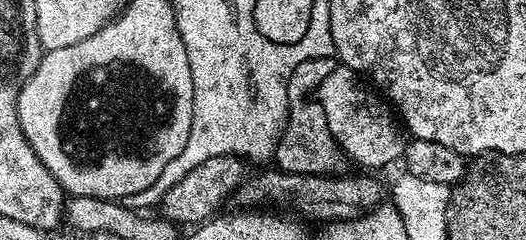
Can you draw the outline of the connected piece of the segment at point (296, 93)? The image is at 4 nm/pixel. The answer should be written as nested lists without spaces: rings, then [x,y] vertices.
[[[319,56],[316,60],[307,60],[298,65],[294,74],[290,74],[288,83],[288,123],[284,125],[284,133],[276,144],[274,164],[279,171],[300,173],[302,175],[336,174],[346,157],[340,143],[330,134],[330,126],[326,122],[326,110],[322,110],[318,93],[322,86],[322,78],[330,74],[338,66],[332,56]]]

